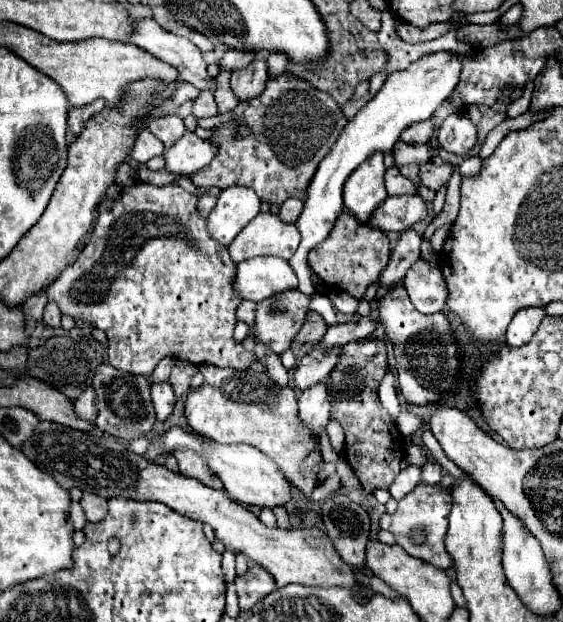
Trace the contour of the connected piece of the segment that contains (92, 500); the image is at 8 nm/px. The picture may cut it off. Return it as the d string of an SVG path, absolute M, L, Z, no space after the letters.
M85 493L83 499L81 499L81 507L87 515L87 521L91 521L91 523L99 523L107 515L107 499L101 497L101 495Z

